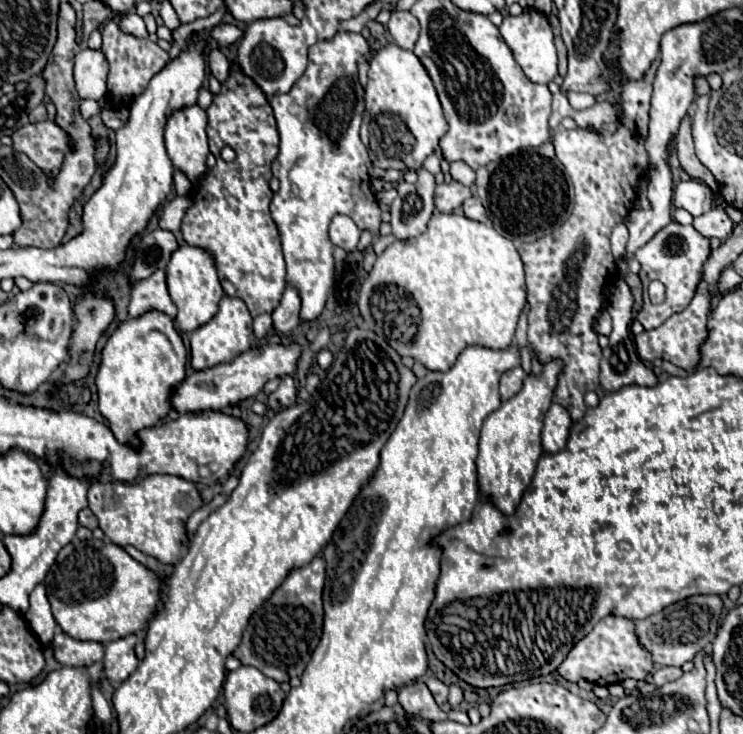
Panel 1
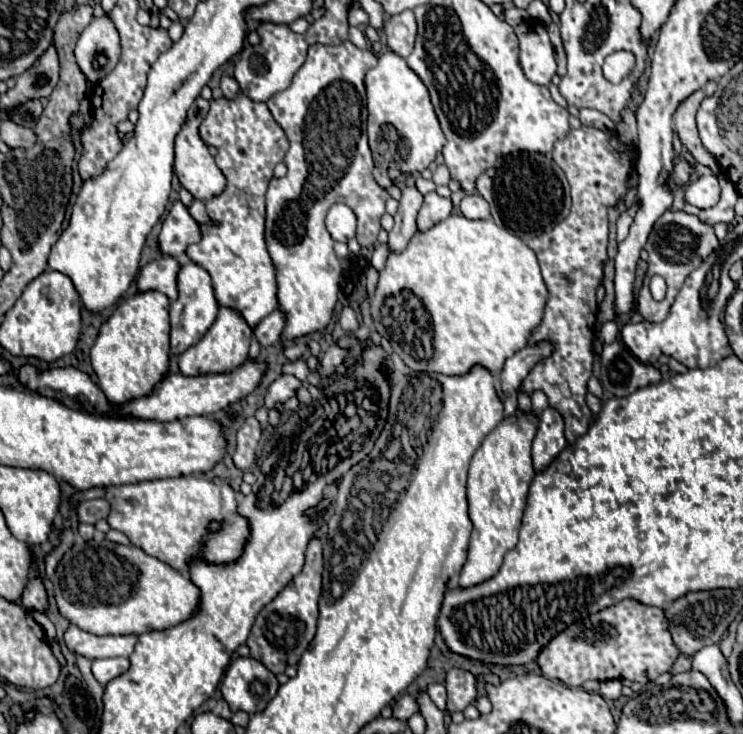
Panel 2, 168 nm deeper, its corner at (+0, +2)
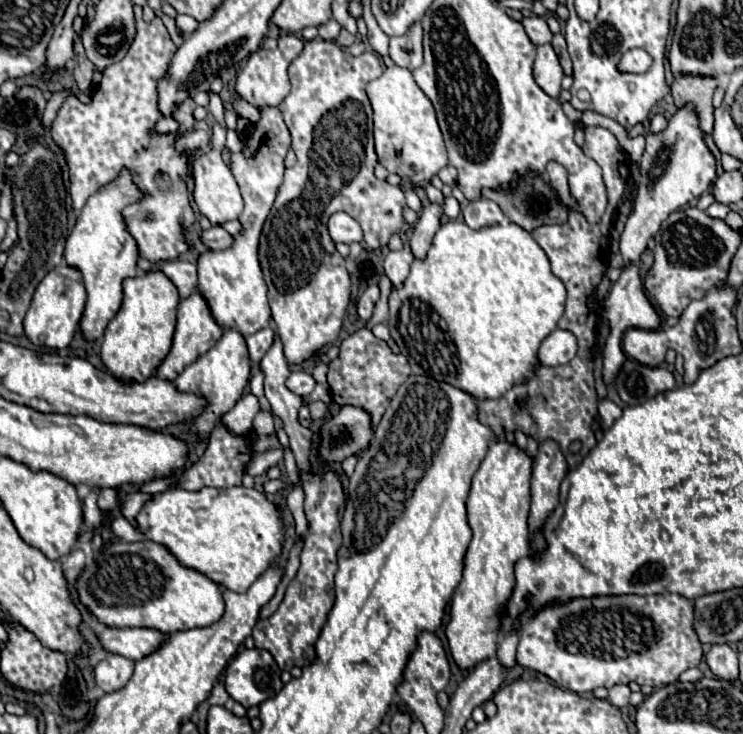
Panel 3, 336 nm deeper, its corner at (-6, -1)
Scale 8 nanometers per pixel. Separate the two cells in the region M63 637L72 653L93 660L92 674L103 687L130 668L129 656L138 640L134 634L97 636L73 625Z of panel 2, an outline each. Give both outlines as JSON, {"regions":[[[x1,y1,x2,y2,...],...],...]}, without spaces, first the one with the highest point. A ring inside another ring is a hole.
{"regions":[[[71,625,64,634,65,644,69,650,91,659,123,657,129,658,136,646,138,635,97,636]],[[123,657,94,659,91,668,94,678,96,678,103,687,106,687,106,684,108,684,110,680,117,678,117,676,126,672,127,668,130,668,130,662,129,658]]]}

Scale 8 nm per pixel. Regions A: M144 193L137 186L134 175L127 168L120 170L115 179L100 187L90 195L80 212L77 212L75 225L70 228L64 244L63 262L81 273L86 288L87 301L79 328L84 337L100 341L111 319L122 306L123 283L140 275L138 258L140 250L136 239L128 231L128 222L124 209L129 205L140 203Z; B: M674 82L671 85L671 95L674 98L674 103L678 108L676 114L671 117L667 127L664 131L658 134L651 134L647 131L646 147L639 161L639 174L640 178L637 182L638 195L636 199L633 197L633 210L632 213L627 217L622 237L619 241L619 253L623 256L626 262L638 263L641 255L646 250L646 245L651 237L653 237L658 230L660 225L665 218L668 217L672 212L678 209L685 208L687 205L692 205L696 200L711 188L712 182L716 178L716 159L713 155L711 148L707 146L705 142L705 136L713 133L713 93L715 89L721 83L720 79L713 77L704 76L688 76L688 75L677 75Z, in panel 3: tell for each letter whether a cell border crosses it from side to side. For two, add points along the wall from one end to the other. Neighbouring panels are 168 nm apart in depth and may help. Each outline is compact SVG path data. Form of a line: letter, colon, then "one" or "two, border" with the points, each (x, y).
A: one
B: two, border (678, 108), (686, 103), (693, 107), (699, 130), (704, 136)

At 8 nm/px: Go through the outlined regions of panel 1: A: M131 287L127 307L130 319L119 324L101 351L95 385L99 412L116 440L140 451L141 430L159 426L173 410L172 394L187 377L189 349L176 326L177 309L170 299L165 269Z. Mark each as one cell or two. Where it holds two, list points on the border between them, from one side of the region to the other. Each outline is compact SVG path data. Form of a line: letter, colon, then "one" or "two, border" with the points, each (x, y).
A: two, border (130, 319), (156, 309), (164, 313), (175, 324)

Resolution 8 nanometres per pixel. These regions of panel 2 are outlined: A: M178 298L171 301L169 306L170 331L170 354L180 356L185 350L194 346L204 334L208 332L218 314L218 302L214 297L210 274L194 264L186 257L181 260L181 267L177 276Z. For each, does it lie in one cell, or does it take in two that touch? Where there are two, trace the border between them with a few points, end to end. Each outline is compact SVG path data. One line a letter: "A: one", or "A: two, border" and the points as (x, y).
A: one

